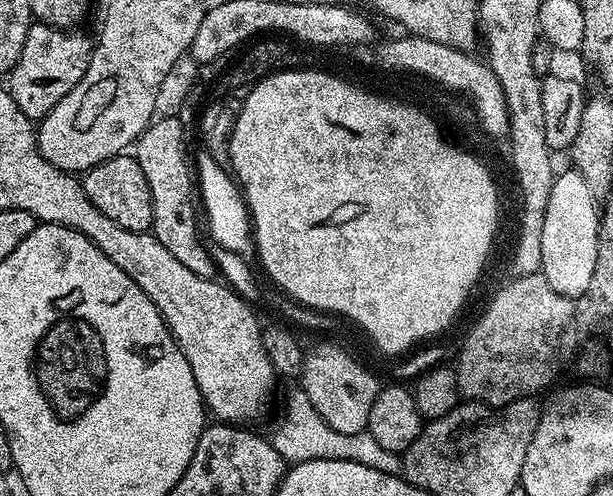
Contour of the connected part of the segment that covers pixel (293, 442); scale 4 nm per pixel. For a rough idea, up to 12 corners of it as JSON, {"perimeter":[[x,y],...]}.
{"perimeter":[[297,387],[271,434],[287,463],[339,459],[399,475],[368,430],[327,427]]}

